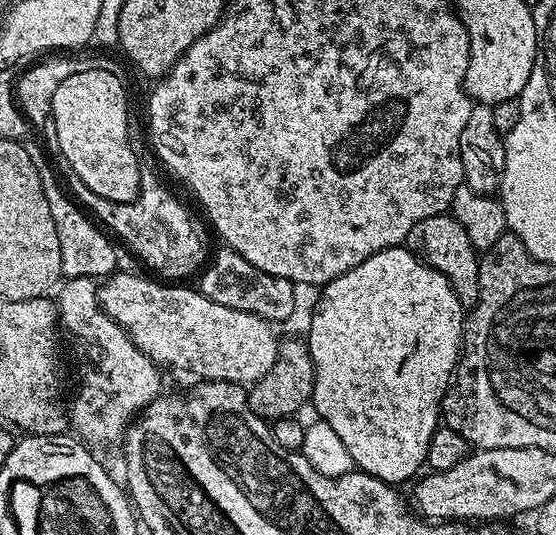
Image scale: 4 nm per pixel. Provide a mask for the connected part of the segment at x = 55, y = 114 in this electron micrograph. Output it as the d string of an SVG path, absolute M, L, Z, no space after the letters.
M99 67L77 71L57 87L49 113L55 124L55 141L68 167L75 172L74 180L101 195L101 199L133 203L139 197L141 166L127 138L127 93L122 79Z

